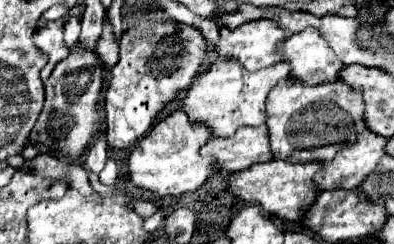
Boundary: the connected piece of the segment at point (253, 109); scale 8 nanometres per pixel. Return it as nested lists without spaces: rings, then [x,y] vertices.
[[[219,58],[207,72],[199,74],[193,86],[179,100],[179,108],[189,114],[191,122],[203,122],[211,130],[213,136],[233,136],[237,128],[243,126],[261,126],[267,120],[265,102],[269,90],[289,76],[289,64],[279,62],[271,68],[249,72],[239,60]]]

